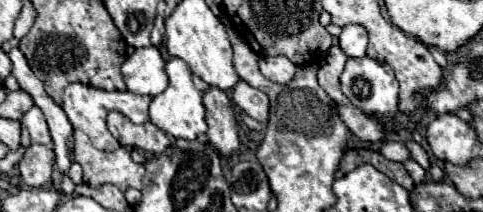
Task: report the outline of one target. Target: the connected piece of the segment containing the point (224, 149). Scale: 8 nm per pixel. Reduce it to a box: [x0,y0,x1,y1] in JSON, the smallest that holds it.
[203,88,239,158]

